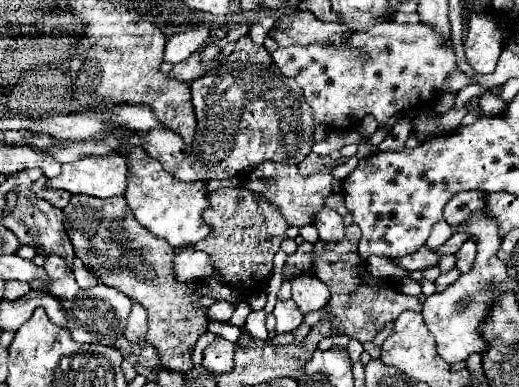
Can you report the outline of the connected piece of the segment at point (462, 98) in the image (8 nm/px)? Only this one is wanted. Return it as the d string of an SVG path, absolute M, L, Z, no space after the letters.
M471 84L463 89L461 89L456 98L456 102L454 104L454 108L462 108L469 102L473 97L480 96L483 92L490 92L492 94L496 94L500 90L501 86L495 86L490 89L484 89L479 84Z

